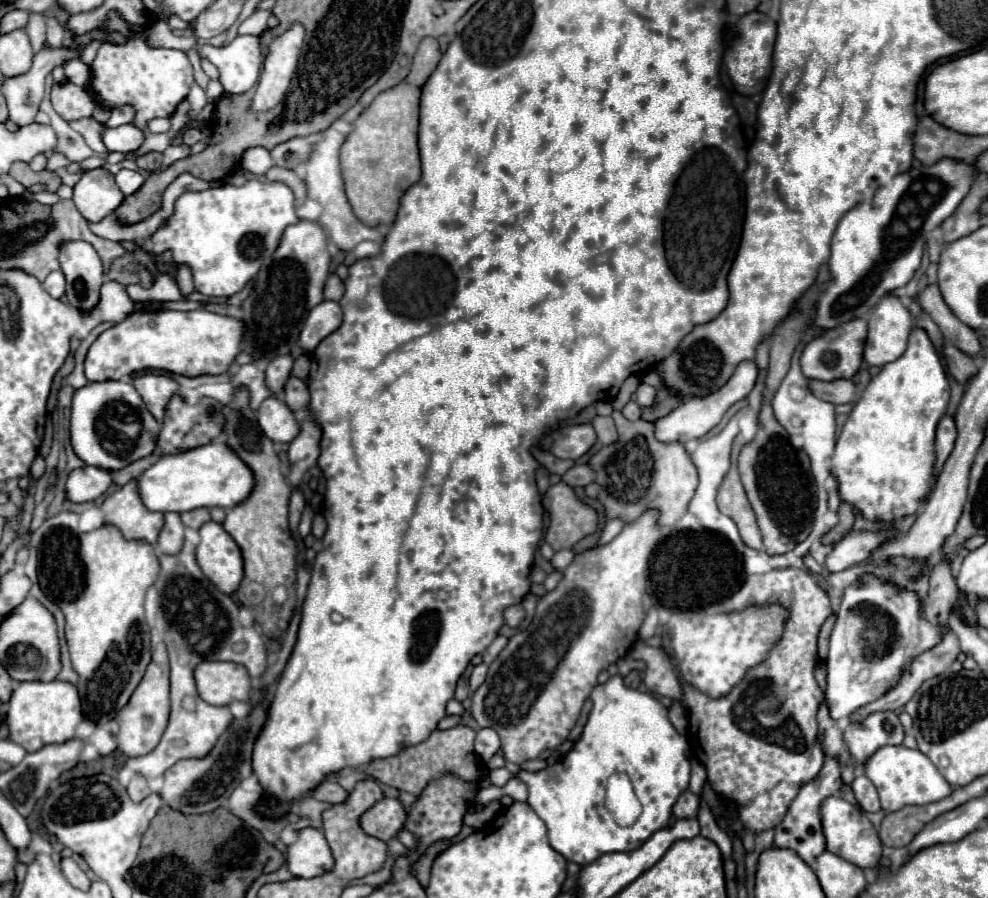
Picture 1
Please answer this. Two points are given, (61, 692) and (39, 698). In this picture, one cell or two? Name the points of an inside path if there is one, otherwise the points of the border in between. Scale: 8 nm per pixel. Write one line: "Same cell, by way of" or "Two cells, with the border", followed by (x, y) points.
Same cell, by way of (50, 700)

